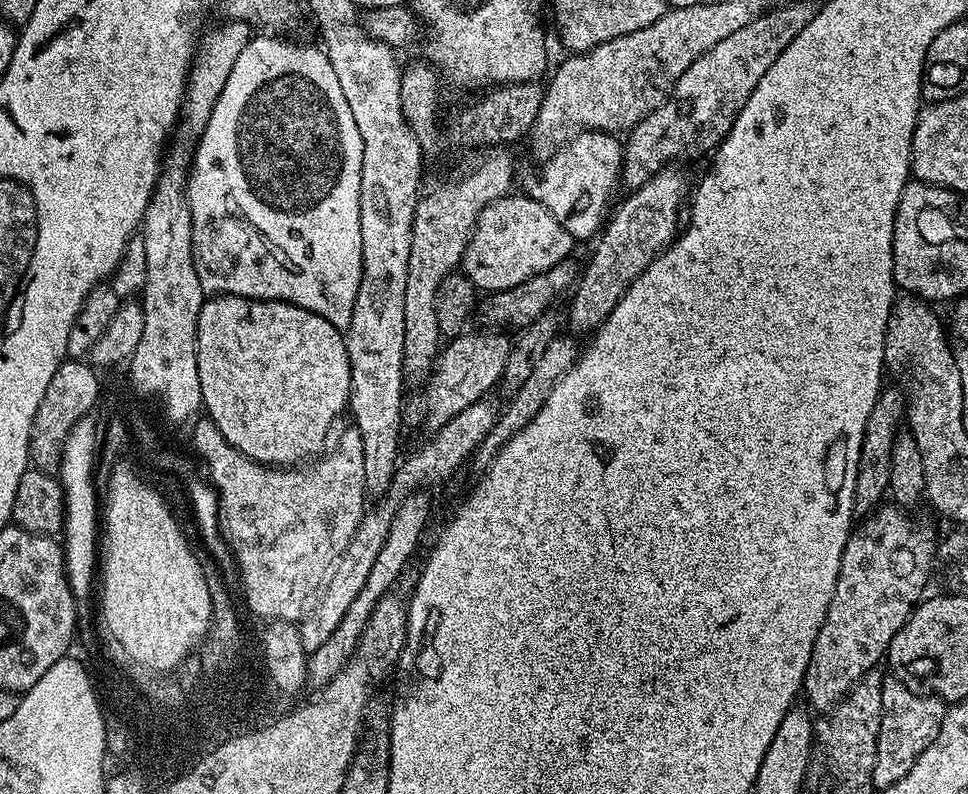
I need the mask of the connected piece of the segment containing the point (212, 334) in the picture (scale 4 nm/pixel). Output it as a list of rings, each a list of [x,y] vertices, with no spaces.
[[[209,295],[198,314],[198,326],[196,327],[198,382],[202,386],[202,408],[207,419],[212,420],[214,426],[218,426],[218,430],[222,432],[222,438],[230,446],[234,446],[234,450],[246,454],[246,458],[256,460],[259,464],[296,466],[315,457],[325,447],[323,444],[324,439],[328,436],[328,427],[335,422],[336,415],[340,411],[343,413],[347,409],[348,396],[352,392],[350,358],[346,354],[344,337],[345,333],[341,329],[335,328],[330,322],[326,322],[326,318],[322,318],[302,306],[294,306],[285,300],[251,300],[245,296]]]

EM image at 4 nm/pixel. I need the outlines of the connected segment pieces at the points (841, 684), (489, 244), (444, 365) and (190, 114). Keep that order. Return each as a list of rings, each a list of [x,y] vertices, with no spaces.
[[[896,506],[884,507],[877,507],[865,519],[869,520],[853,531],[842,550],[838,582],[830,598],[828,616],[818,630],[802,689],[813,713],[829,712],[862,674],[885,659],[894,634],[902,630],[917,604],[925,599],[924,572],[929,553],[937,551],[938,540],[926,525],[911,520],[907,511]]]
[[[526,194],[500,196],[482,210],[472,227],[472,237],[462,259],[464,275],[484,294],[510,290],[534,274],[549,272],[558,262],[573,255],[574,241],[559,222]]]
[[[500,330],[472,331],[451,337],[435,359],[434,367],[427,377],[428,389],[424,392],[424,424],[428,430],[446,426],[454,414],[485,399],[491,393],[488,391],[503,381],[506,358],[510,358],[513,341],[509,337],[507,340],[505,333]]]
[[[229,19],[221,28],[216,28],[208,37],[199,41],[196,55],[192,58],[192,66],[188,69],[186,81],[186,99],[178,117],[178,132],[184,135],[188,146],[195,145],[204,133],[206,122],[210,122],[210,114],[222,94],[222,86],[226,86],[226,78],[230,78],[230,70],[234,70],[234,62],[238,62],[238,54],[246,50],[248,41],[254,35],[253,25],[242,20]]]

